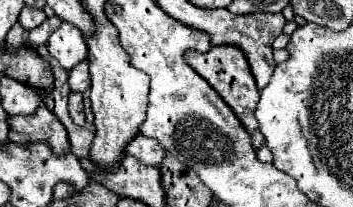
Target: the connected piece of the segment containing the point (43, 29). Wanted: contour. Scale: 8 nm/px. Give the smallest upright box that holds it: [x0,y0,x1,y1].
[27,16,61,48]

